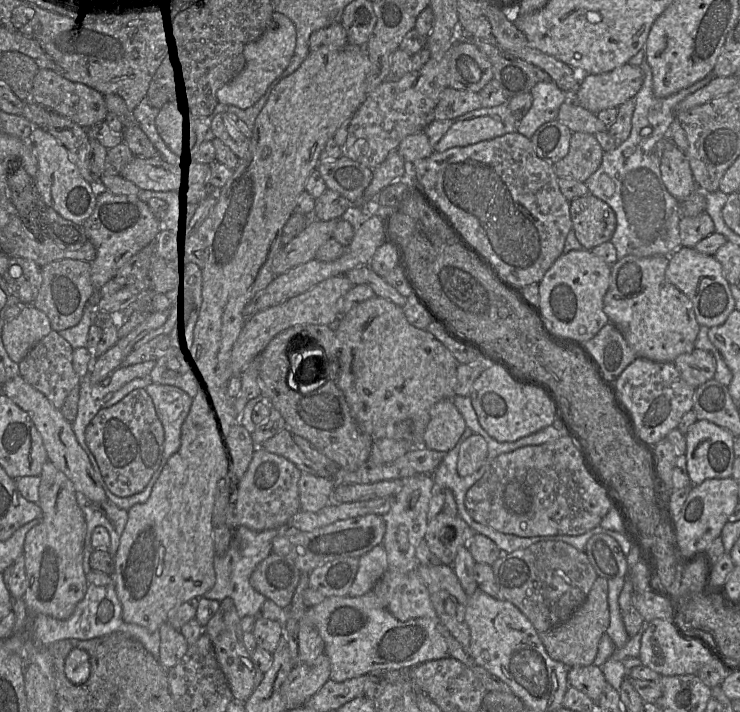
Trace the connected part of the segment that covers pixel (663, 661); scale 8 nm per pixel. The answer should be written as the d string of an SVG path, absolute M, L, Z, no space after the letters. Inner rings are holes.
M654 619L645 622L641 631L639 658L642 665L649 667L661 676L677 676L698 674L700 668L713 658L714 654L696 640L688 640L681 636L673 621Z

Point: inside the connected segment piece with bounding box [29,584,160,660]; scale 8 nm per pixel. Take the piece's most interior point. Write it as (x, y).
(83, 624)

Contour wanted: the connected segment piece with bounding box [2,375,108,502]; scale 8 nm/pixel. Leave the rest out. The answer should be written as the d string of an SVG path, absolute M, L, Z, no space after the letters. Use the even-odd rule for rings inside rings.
M21 375L2 384L2 393L28 414L41 435L48 460L71 480L76 491L84 494L89 500L94 502L108 501L106 492L101 482L97 480L87 454L75 437L72 424L63 417L62 412L55 408L40 391L27 383Z

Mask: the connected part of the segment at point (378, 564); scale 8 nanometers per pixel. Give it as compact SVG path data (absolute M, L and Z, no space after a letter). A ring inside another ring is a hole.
M382 545L374 547L360 557L358 571L348 596L360 597L370 592L387 571L387 566L387 555Z

